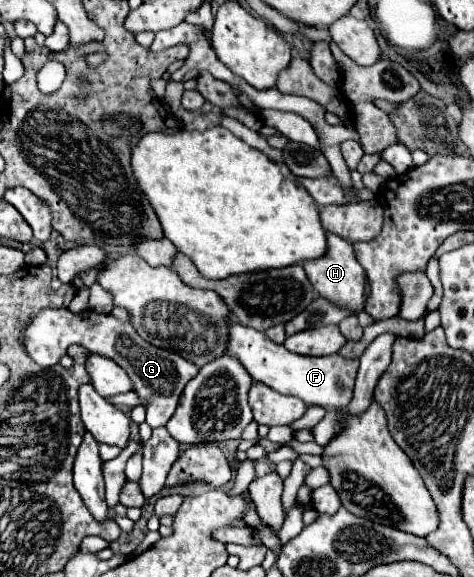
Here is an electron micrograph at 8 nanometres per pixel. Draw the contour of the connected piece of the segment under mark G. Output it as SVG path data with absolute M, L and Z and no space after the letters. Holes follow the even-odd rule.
M45 308L31 320L23 340L25 340L27 354L43 368L59 364L59 360L67 354L67 348L73 344L79 344L89 352L115 360L135 384L133 392L141 398L141 404L147 410L145 422L151 428L159 428L167 424L167 420L173 416L177 408L177 402L185 384L191 378L195 378L199 372L195 364L183 360L181 356L175 356L175 352L147 344L129 322L123 324L113 314L97 314L93 310L73 314L67 308ZM113 342L115 342L115 348L113 348Z

